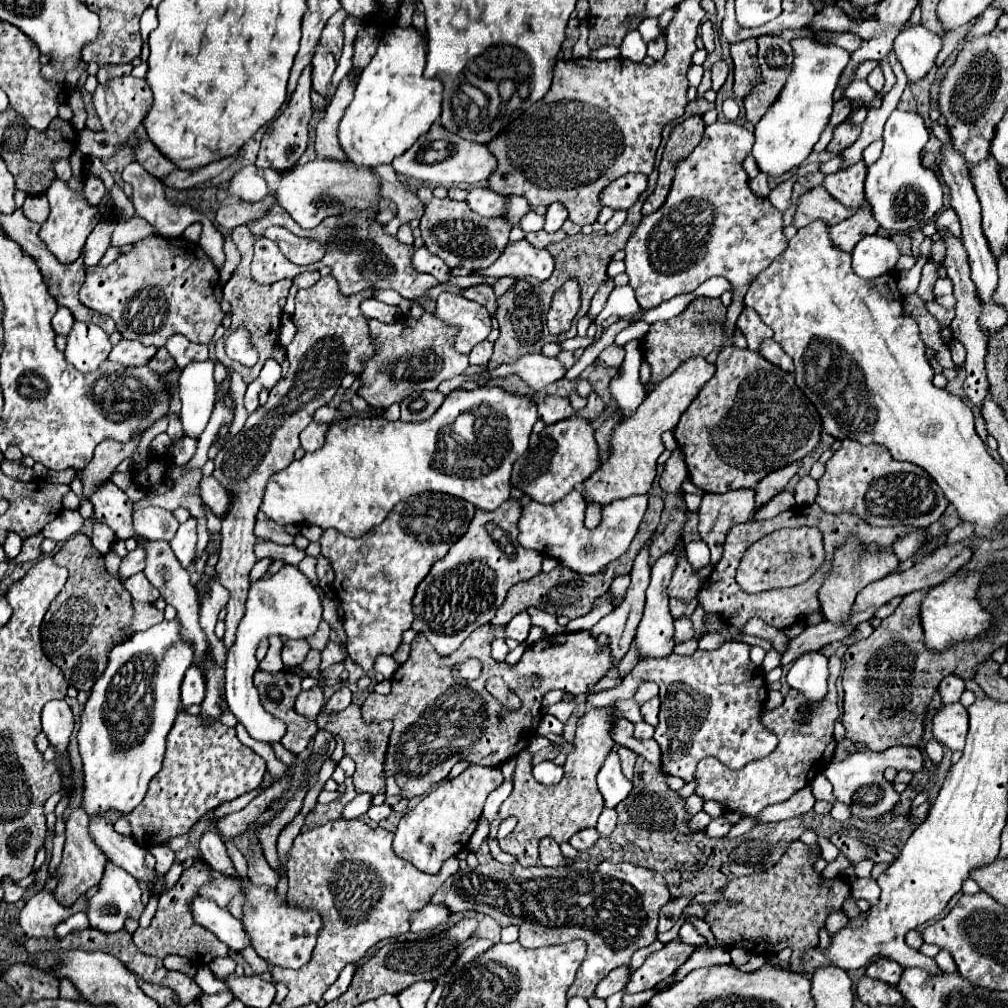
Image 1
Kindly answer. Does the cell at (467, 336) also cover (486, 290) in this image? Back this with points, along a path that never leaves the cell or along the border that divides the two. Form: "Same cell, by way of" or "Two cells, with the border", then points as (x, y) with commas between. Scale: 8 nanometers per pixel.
Two cells, with the border (460, 294), (462, 297), (486, 307), (491, 316)

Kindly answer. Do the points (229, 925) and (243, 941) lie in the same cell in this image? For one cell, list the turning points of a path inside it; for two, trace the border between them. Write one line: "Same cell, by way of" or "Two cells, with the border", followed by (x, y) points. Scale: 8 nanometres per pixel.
Same cell, by way of (234, 935)

